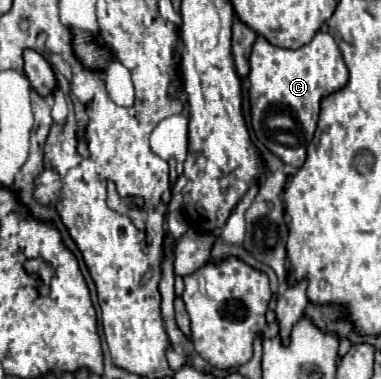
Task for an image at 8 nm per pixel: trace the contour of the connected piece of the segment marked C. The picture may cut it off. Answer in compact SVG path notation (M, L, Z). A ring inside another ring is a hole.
M319 31L309 45L303 45L301 49L283 49L259 37L253 45L249 65L251 123L257 139L281 157L283 163L301 167L317 127L321 99L341 91L349 81L349 69L335 39L329 33Z

